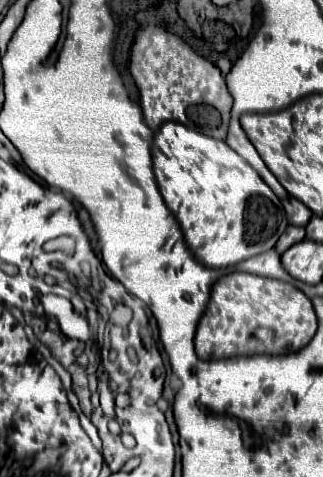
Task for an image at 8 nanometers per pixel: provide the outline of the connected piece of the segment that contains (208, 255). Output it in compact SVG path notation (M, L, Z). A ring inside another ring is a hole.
M164 122L162 128L154 134L152 144L152 162L154 176L160 188L160 194L168 210L176 216L188 247L202 262L210 268L224 268L238 264L246 258L272 250L280 234L286 230L286 214L276 194L266 186L266 182L256 174L256 170L246 164L226 142L204 136L188 126L176 122Z

